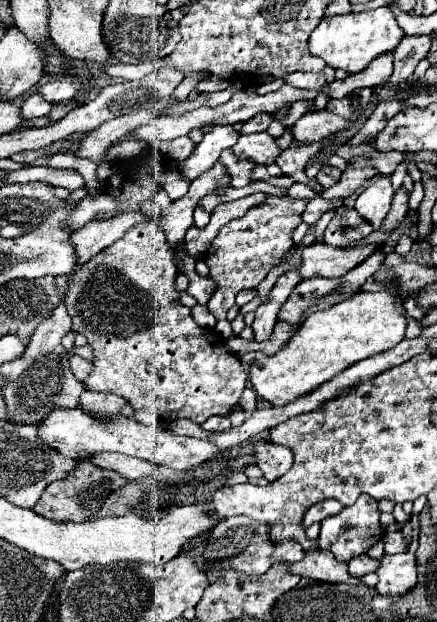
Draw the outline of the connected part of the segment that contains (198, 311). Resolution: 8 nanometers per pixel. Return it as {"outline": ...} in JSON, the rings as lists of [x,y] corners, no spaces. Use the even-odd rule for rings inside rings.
{"outline":[[[206,305],[192,307],[192,317],[204,329],[214,329],[216,327],[216,319],[214,319],[214,315],[210,315],[210,311],[208,311]]]}

